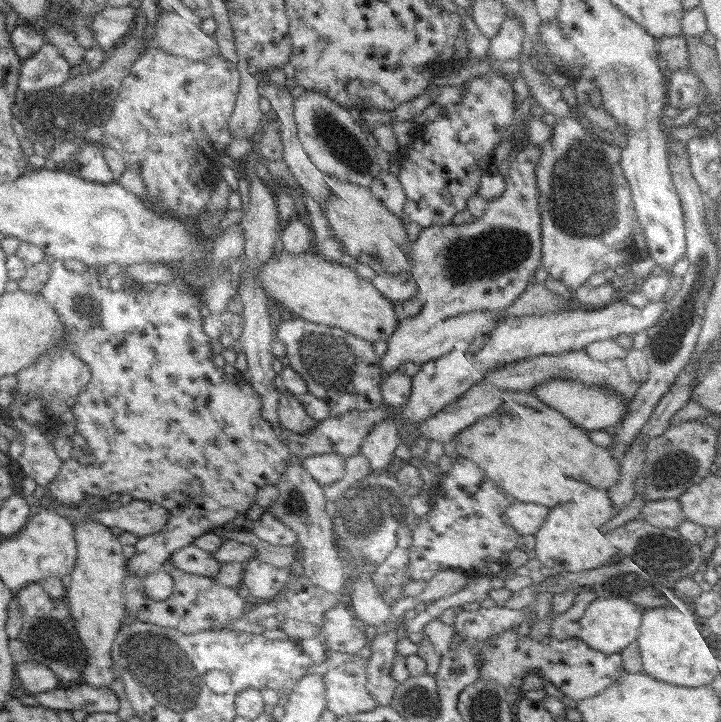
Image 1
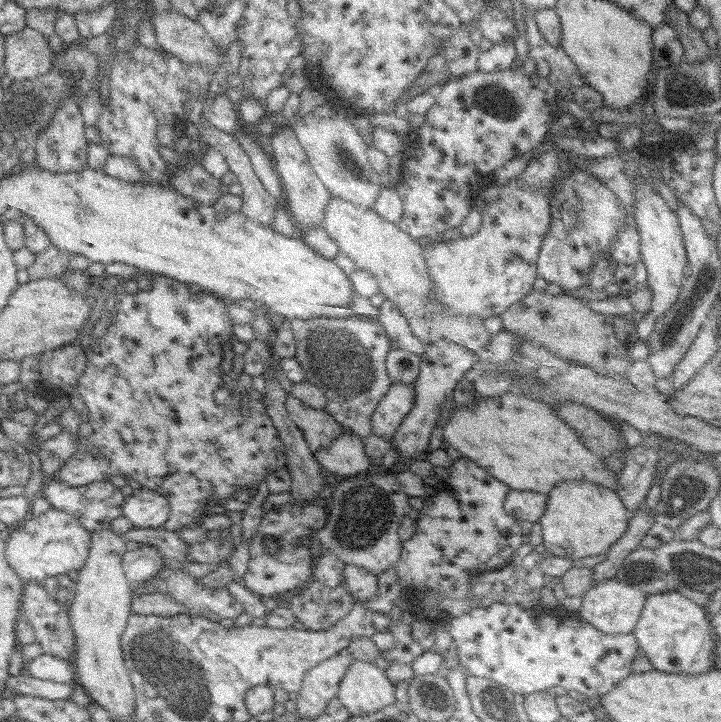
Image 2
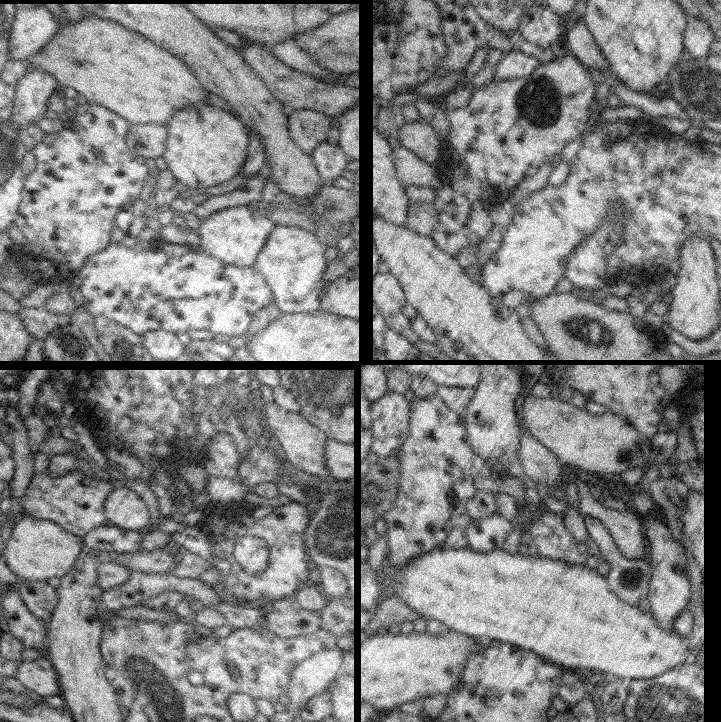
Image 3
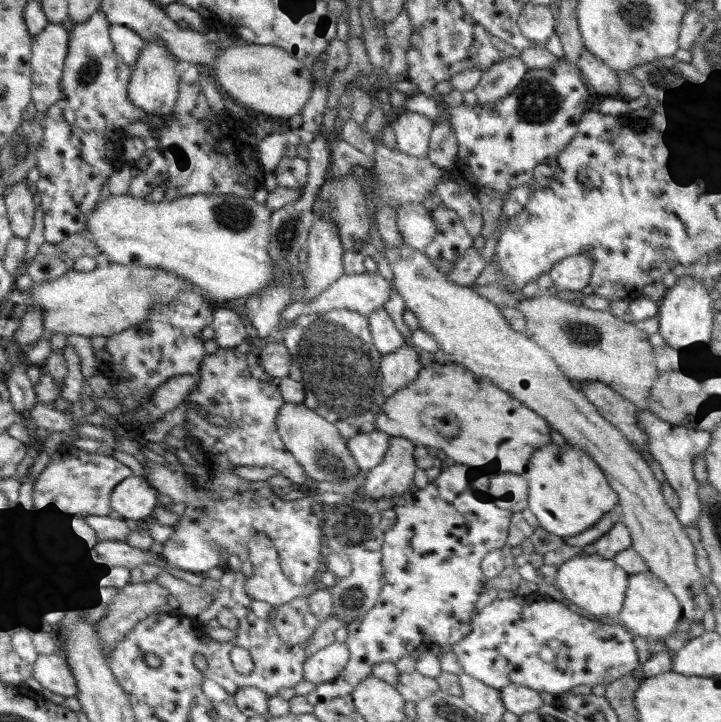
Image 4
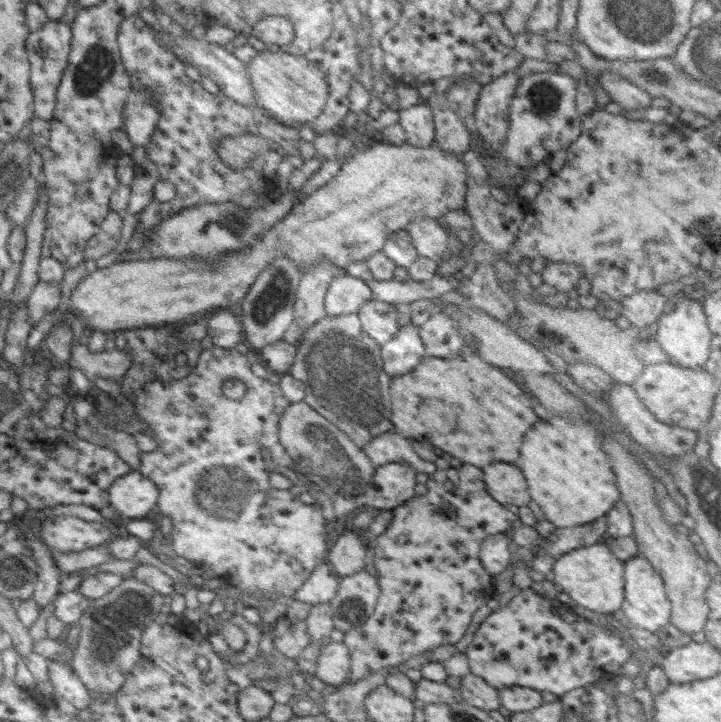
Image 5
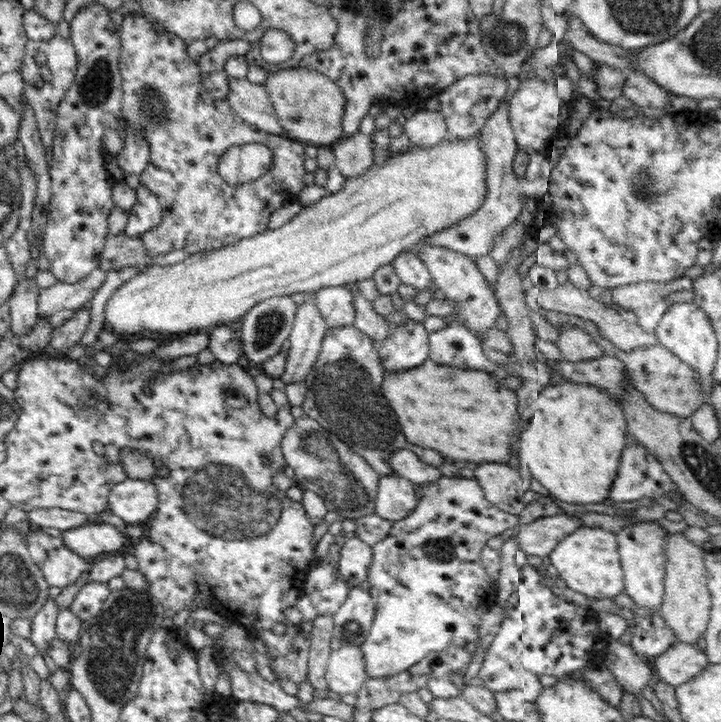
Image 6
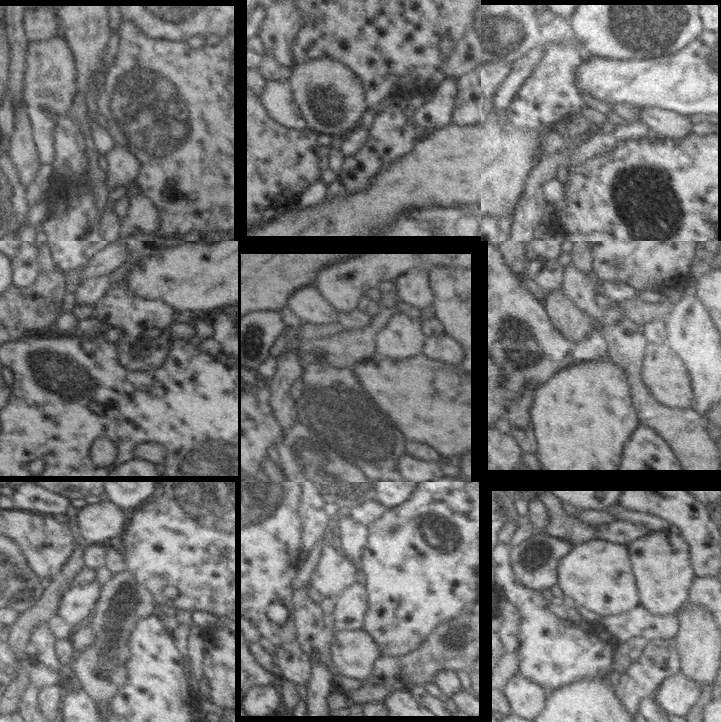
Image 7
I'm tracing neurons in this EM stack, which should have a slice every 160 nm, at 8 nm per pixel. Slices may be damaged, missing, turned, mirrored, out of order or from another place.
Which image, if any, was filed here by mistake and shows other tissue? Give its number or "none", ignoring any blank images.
none

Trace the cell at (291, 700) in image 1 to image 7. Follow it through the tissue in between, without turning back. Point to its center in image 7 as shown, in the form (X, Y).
(354, 654)

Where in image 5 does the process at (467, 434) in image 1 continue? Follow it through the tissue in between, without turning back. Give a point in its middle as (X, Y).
(495, 412)

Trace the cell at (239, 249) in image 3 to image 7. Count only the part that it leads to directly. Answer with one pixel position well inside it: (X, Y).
(599, 575)

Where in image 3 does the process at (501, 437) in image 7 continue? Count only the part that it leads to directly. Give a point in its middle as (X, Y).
(149, 141)

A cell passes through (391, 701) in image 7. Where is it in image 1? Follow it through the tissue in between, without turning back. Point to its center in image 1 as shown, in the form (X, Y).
(347, 694)

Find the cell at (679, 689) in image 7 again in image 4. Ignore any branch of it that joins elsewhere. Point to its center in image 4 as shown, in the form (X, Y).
(710, 655)

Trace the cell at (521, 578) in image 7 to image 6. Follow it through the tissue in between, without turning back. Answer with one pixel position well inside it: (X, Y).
(538, 539)

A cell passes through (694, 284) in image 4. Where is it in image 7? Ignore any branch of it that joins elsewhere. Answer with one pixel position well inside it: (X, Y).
(691, 334)

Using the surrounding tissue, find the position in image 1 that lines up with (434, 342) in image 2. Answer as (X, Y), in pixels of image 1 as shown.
(430, 350)

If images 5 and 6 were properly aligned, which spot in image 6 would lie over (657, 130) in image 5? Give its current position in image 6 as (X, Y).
(657, 119)

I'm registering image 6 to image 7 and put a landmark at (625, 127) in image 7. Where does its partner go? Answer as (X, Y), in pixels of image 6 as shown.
(628, 111)

